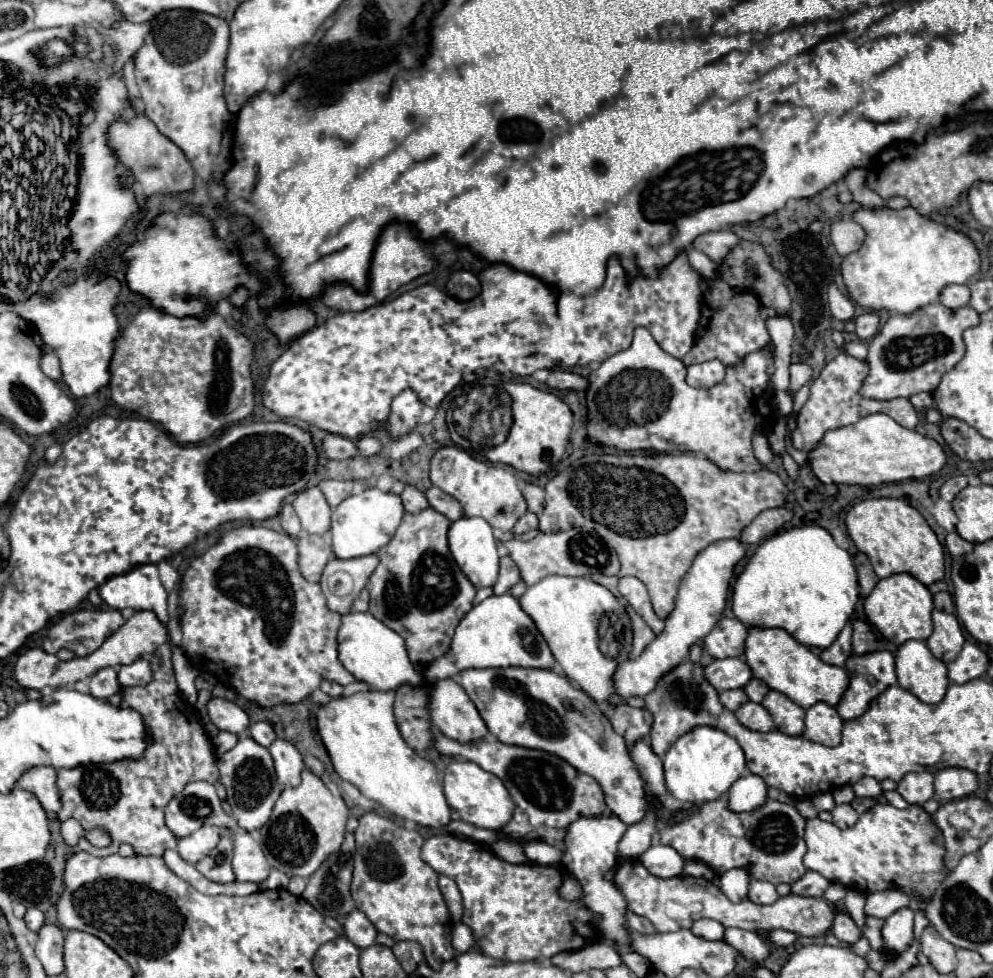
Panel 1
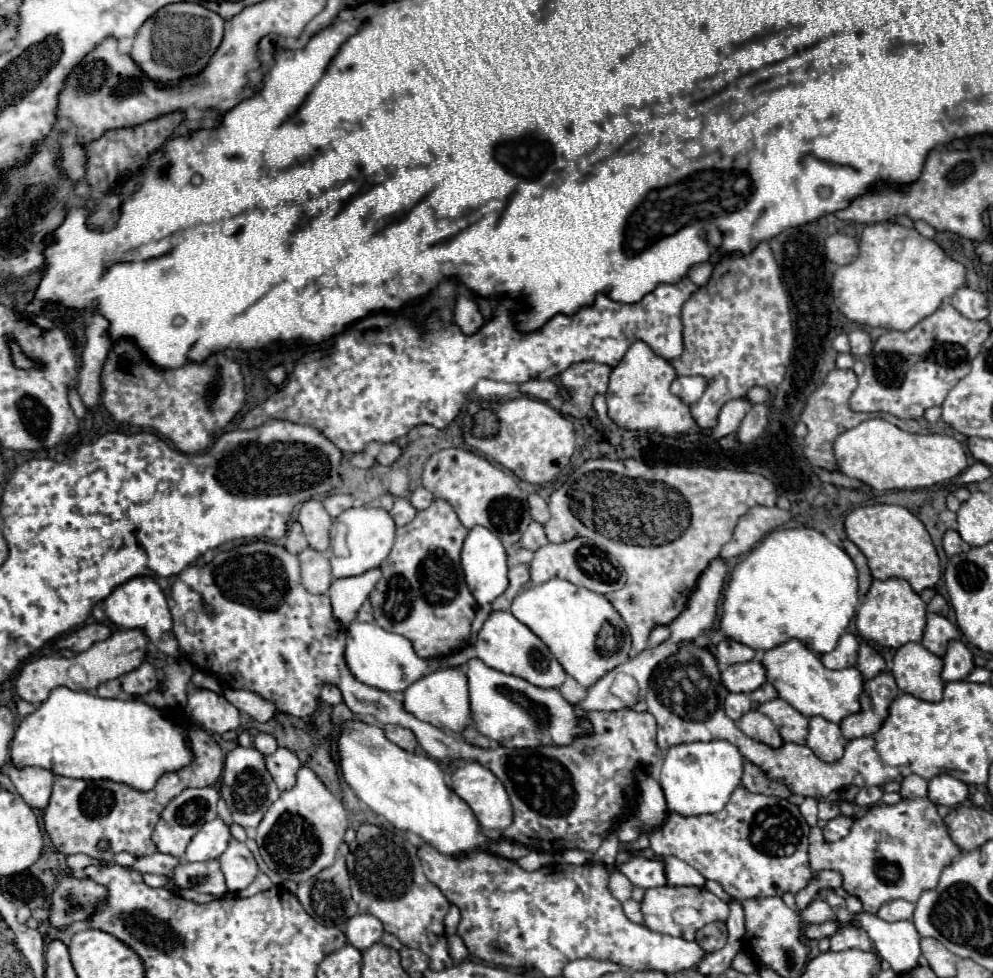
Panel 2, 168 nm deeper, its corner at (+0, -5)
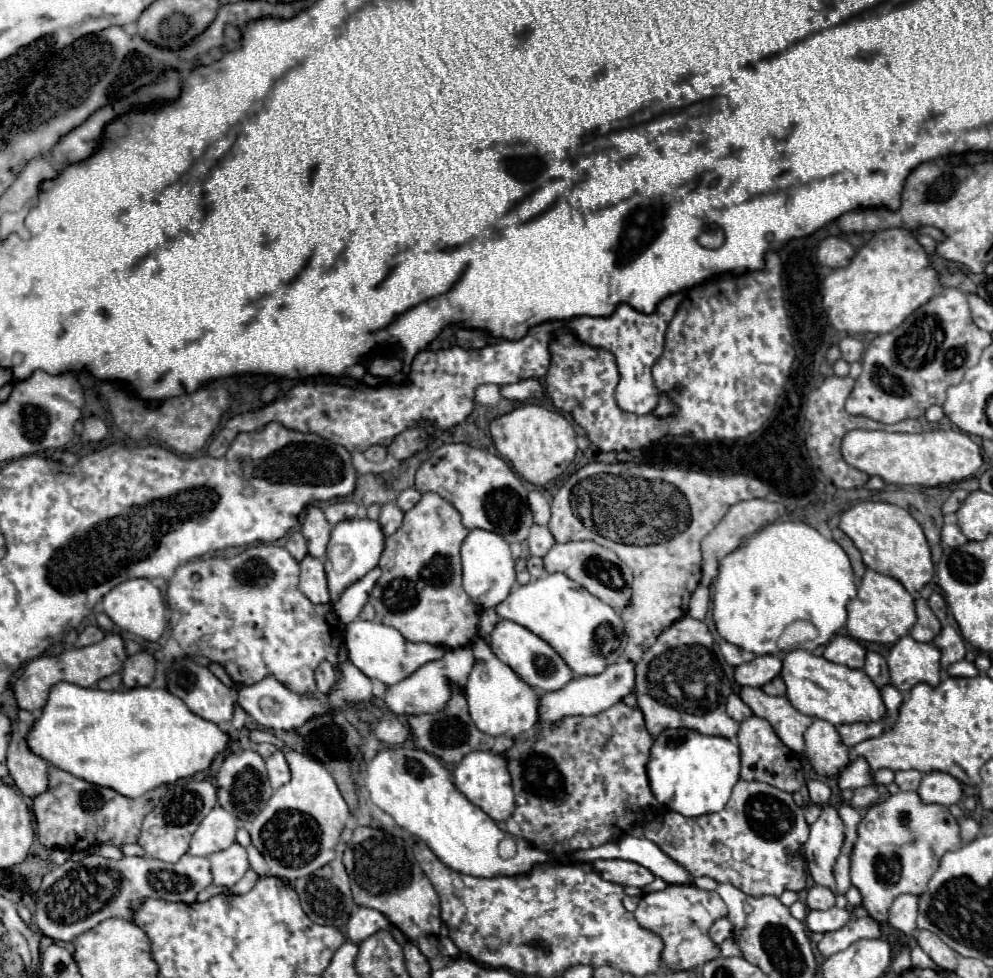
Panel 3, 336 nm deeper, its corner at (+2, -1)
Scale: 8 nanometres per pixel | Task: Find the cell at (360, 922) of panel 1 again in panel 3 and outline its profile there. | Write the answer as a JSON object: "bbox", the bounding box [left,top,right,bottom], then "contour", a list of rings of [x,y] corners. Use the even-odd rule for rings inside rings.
{"bbox":[348,907,390,943],"contour":[[[358,907],[348,921],[348,937],[354,943],[360,943],[364,939],[368,939],[370,935],[374,935],[380,929],[388,929],[390,921],[376,909],[368,909],[368,907]]]}

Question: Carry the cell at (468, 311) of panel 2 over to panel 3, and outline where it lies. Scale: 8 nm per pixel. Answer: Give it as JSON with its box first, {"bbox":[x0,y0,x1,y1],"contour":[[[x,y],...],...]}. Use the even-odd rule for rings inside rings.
{"bbox":[456,329,486,349],"contour":[[[458,329],[456,331],[456,345],[462,349],[482,349],[486,345],[484,333],[474,329]]]}

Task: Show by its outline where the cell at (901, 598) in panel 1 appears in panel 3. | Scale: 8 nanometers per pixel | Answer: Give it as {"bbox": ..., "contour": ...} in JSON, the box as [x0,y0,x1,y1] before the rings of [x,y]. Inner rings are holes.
{"bbox":[846,569,916,645],"contour":[[[866,569],[858,585],[858,595],[848,603],[846,609],[848,609],[848,621],[846,621],[848,635],[856,641],[870,641],[882,645],[896,643],[900,637],[908,635],[916,619],[914,597],[902,587],[902,583],[872,569]]]}

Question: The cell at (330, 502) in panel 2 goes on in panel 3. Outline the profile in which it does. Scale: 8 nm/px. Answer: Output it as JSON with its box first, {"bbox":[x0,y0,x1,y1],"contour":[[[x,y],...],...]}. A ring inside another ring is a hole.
{"bbox":[324,501,358,525],"contour":[[[336,501],[336,503],[330,503],[326,509],[324,509],[324,515],[326,519],[336,525],[340,521],[346,521],[346,519],[354,519],[356,517],[356,511],[358,511],[358,505],[352,503],[352,501]]]}

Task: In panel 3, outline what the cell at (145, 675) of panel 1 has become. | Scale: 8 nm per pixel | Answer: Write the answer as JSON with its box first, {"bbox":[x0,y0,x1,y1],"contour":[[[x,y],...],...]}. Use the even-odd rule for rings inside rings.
{"bbox":[122,651,156,687],"contour":[[[140,651],[136,655],[130,655],[124,661],[122,667],[122,683],[124,687],[144,687],[150,685],[154,679],[154,669],[156,669],[156,661],[150,653]]]}

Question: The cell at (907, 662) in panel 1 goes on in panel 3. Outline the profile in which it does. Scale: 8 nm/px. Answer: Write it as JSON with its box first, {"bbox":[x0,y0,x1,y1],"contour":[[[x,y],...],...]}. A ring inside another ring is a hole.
{"bbox":[888,635,940,693],"contour":[[[904,635],[888,655],[888,669],[892,685],[908,693],[918,683],[940,683],[940,651],[932,643],[918,643]]]}

